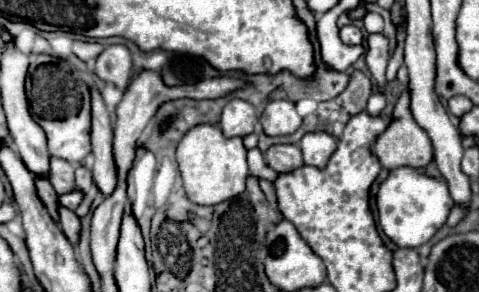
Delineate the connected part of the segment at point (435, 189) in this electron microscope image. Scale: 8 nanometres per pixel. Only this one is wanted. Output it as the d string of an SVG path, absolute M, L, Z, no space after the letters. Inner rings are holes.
M396 168L388 174L388 178L380 184L376 194L378 206L378 222L382 232L396 244L404 248L416 248L426 244L438 228L446 224L450 208L454 200L450 198L448 184L444 180L434 180L426 174L420 174L416 168Z

